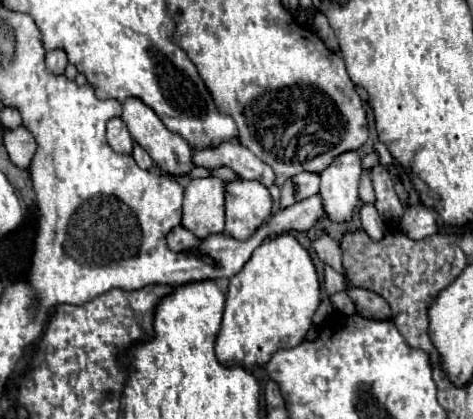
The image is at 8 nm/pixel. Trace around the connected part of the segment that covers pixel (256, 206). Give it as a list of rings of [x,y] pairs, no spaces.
[[[235,181],[227,185],[225,233],[245,241],[271,215],[273,199],[269,189],[259,181]]]

